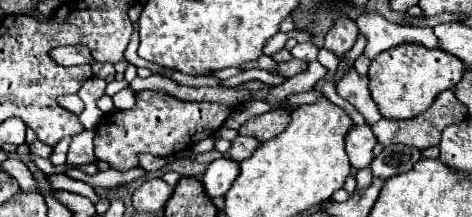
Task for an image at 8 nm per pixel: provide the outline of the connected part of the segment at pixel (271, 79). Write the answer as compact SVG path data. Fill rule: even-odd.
M250 69L236 76L222 80L221 86L235 87L252 80L259 80L265 84L268 84L270 87L278 86L286 81L283 76L272 74L266 70Z

